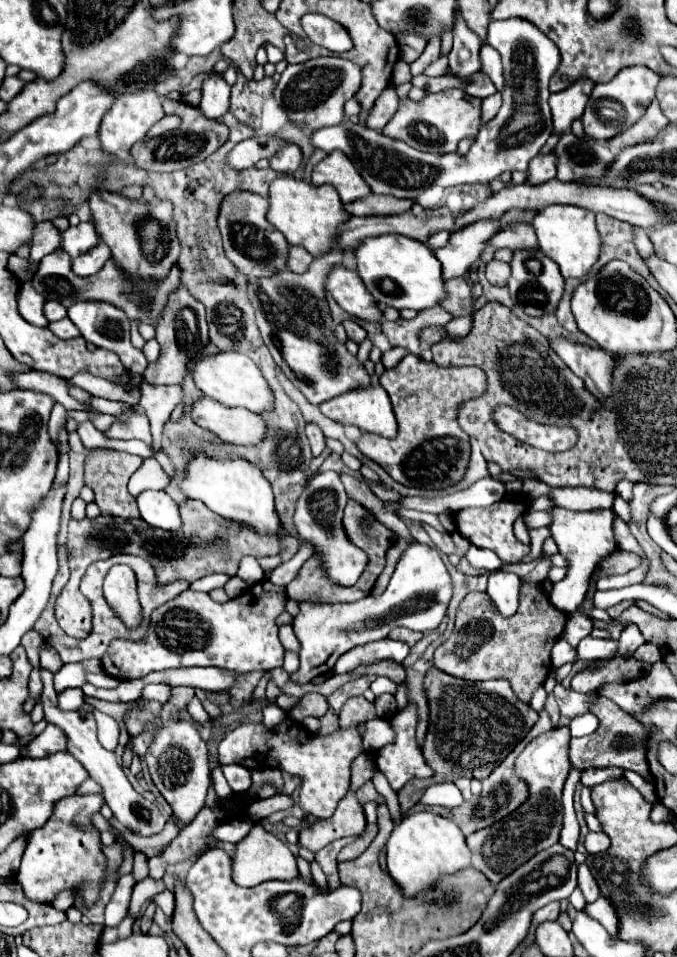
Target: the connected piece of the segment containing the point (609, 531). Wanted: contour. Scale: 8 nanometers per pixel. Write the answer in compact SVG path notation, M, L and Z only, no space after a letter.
M554 507L552 509L552 537L556 539L560 553L570 561L568 567L568 575L566 579L554 583L554 589L550 593L550 601L552 605L556 605L556 609L564 611L564 613L572 613L576 611L586 595L588 589L588 577L594 573L594 569L600 565L600 561L604 561L608 555L612 555L618 549L618 543L614 539L614 511L606 511L606 509L596 509L596 511L570 511L570 509L562 509L562 507Z

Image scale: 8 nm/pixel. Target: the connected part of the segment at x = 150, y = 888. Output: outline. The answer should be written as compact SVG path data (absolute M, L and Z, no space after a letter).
M148 877L148 879L144 879L142 883L138 883L138 885L134 887L132 901L130 901L130 913L132 913L132 917L138 917L142 905L144 905L148 899L152 899L156 893L162 893L162 891L166 891L166 883L164 883L162 879L154 880Z

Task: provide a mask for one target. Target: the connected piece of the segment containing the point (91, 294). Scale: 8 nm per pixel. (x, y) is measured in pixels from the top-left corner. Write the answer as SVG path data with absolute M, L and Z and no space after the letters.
M56 249L54 253L46 255L40 261L38 273L32 279L32 285L38 293L42 293L46 299L62 303L64 307L70 307L76 301L106 301L106 303L112 303L112 305L124 309L124 313L128 315L130 321L140 317L142 323L152 323L152 325L156 325L168 293L172 289L176 289L178 283L180 283L180 271L176 267L172 267L170 275L164 281L160 281L160 285L156 285L156 289L148 289L144 285L128 285L128 281L124 281L120 277L120 273L116 273L116 265L112 265L112 261L108 261L96 275L78 277L72 271L70 257L66 259L66 253L62 249Z

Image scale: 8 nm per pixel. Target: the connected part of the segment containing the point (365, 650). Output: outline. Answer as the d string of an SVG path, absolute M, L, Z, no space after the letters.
M382 639L382 641L374 641L356 649L350 649L348 653L344 653L336 665L334 665L334 673L352 673L356 667L360 665L372 665L378 661L394 661L394 663L402 663L408 655L410 647L404 641L394 641L394 639Z

